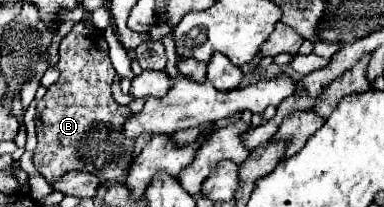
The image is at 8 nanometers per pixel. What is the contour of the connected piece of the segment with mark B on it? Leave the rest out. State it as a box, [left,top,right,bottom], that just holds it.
[33,20,135,184]

